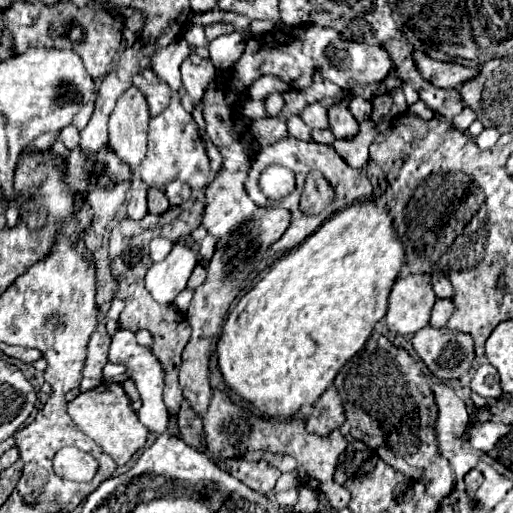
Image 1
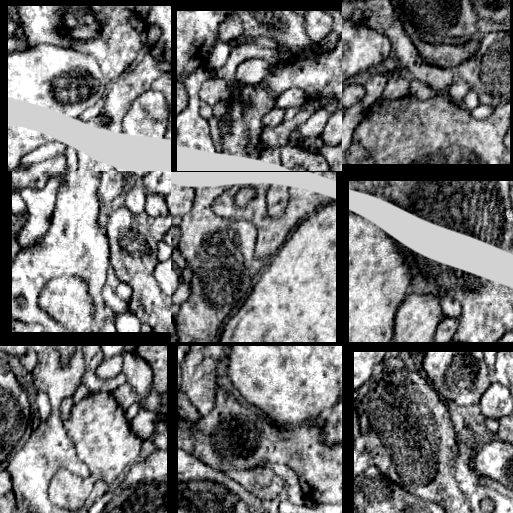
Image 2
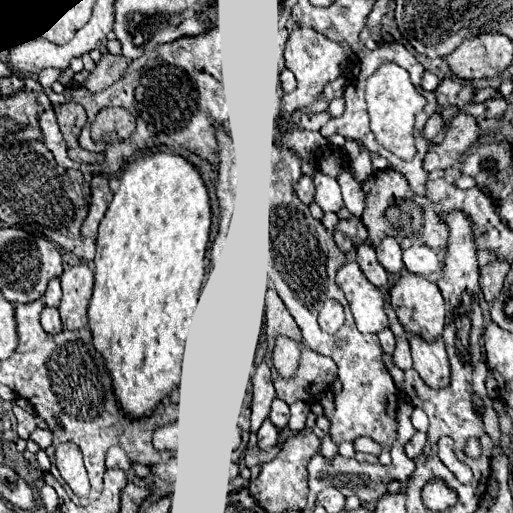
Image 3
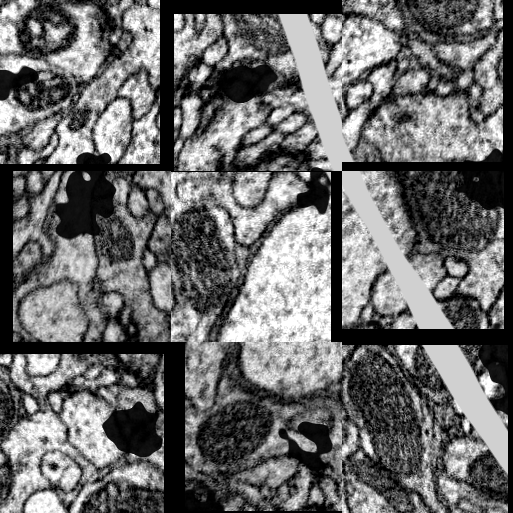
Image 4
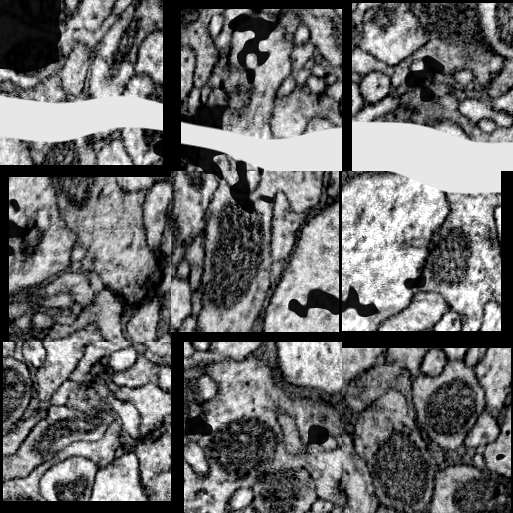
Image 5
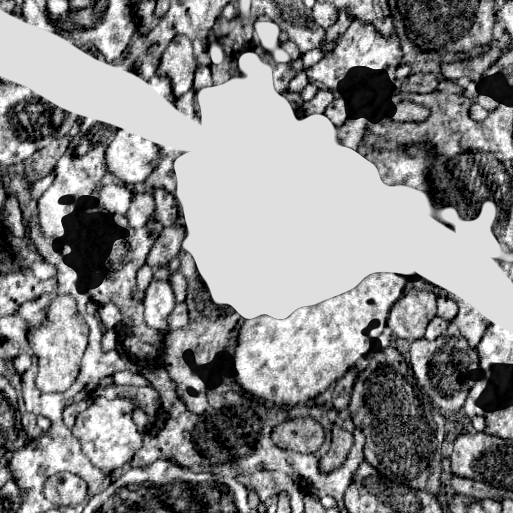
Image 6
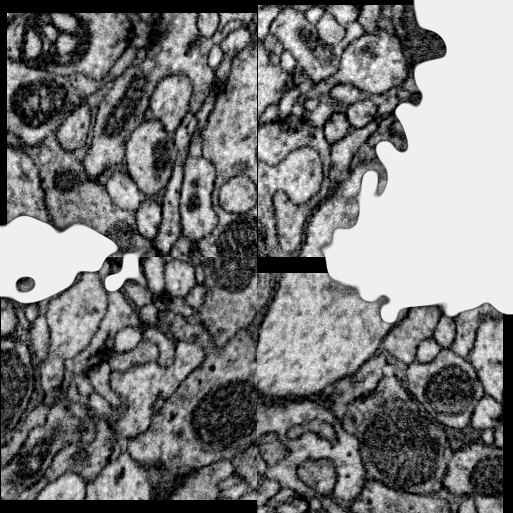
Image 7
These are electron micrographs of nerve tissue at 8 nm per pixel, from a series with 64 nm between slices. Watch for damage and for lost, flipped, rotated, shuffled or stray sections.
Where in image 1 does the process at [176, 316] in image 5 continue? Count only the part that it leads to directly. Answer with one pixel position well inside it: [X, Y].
[169, 279]

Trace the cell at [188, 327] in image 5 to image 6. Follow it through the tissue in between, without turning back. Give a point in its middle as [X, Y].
[178, 318]

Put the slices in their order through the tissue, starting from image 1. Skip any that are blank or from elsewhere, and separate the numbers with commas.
1, 2, 4, 6, 3, 7, 5

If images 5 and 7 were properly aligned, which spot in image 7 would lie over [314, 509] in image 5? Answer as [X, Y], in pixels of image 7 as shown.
[277, 500]

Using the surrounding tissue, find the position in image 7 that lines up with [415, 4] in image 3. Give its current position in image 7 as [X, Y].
[10, 399]

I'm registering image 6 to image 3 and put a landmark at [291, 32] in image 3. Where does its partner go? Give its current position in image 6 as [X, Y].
[121, 464]

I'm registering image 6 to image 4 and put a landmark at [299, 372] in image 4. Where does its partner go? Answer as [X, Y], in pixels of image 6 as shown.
[288, 383]

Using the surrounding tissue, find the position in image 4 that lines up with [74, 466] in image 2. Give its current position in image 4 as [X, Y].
[65, 450]

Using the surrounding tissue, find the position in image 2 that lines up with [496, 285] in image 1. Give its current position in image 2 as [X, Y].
[499, 300]

